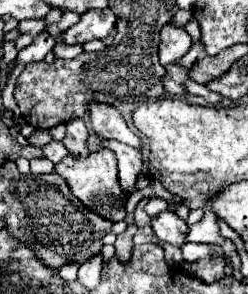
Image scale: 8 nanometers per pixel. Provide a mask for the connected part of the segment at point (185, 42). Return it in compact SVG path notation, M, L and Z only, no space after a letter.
M166 24L160 30L160 62L162 66L178 62L192 46L192 38L184 28Z

